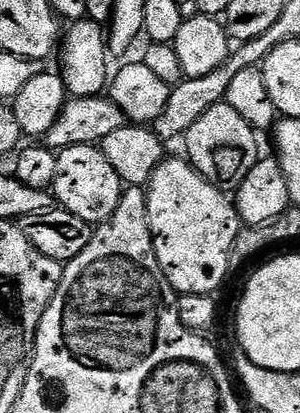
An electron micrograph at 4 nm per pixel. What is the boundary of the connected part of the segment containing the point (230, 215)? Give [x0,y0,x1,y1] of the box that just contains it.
[145,155,242,295]

